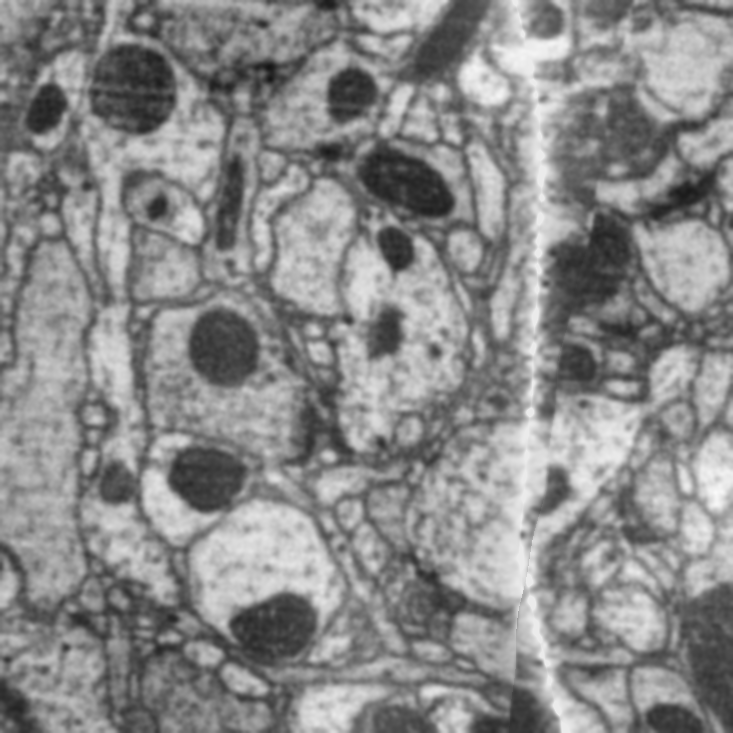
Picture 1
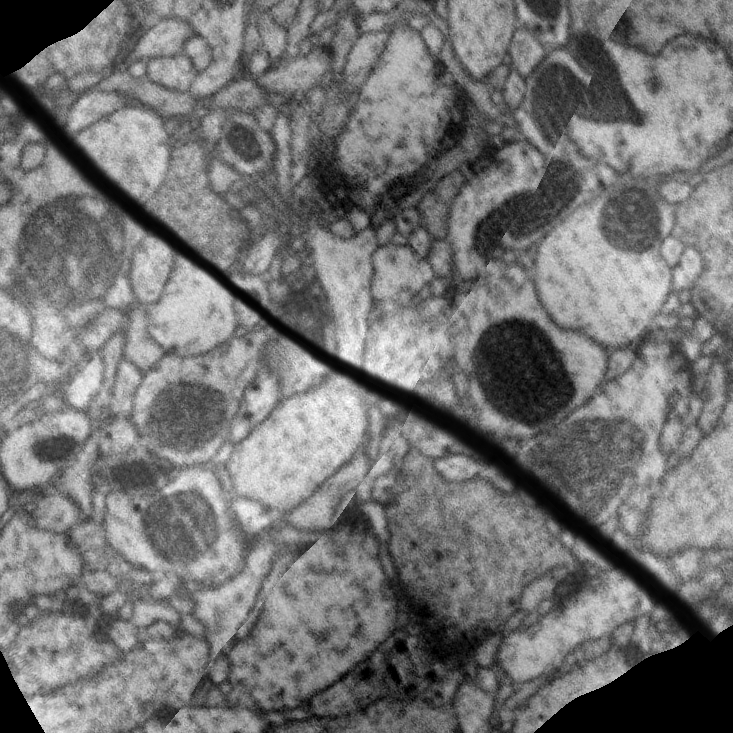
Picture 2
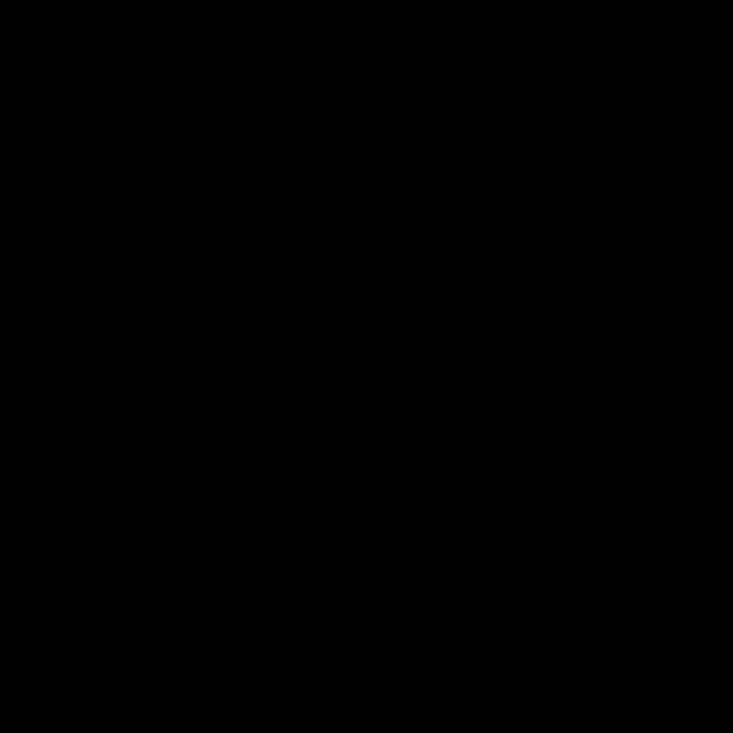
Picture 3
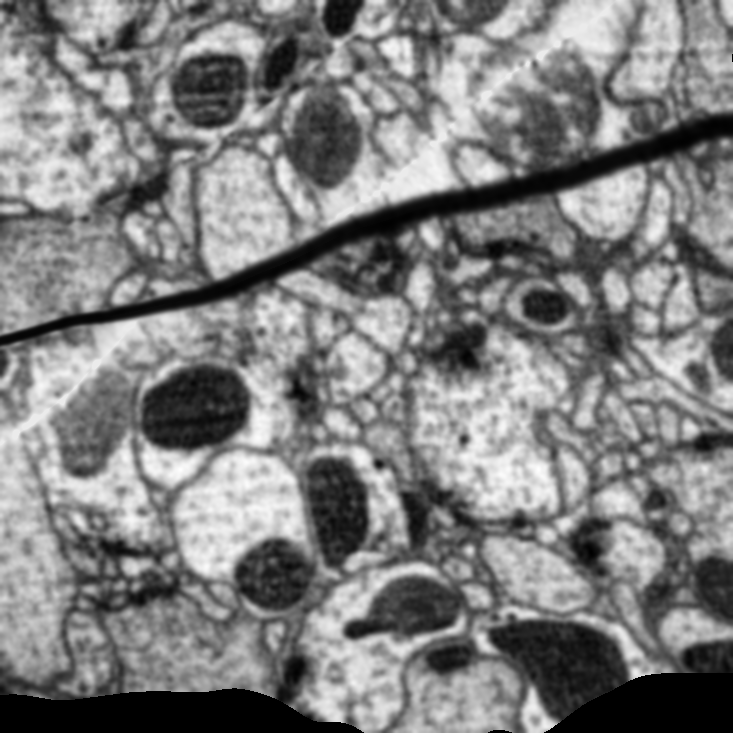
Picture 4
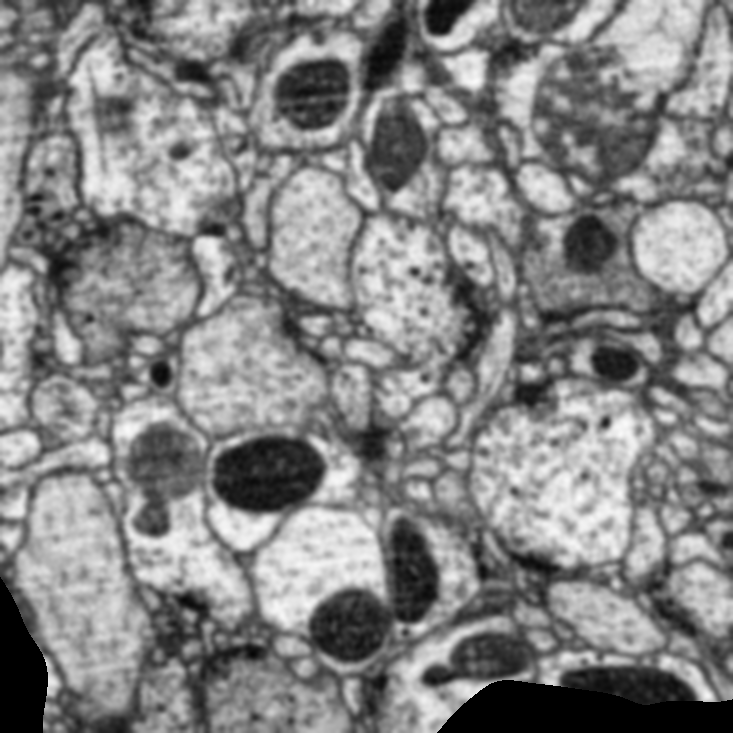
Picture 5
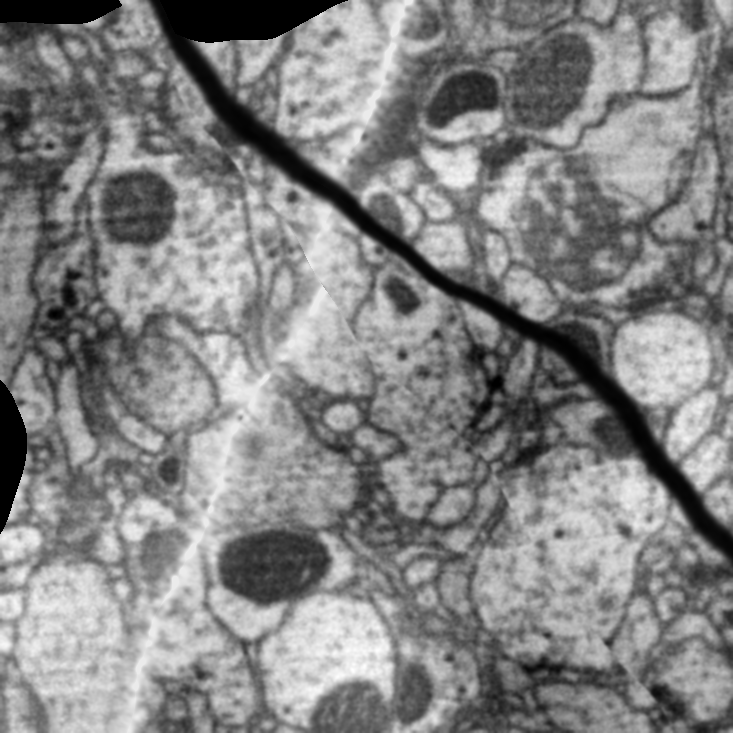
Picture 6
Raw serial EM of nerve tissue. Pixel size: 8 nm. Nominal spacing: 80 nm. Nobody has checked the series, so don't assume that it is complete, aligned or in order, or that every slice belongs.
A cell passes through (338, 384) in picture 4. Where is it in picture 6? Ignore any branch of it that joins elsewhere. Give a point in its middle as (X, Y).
(456, 503)

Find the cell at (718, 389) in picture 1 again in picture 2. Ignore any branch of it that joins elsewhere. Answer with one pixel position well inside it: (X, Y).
(177, 72)

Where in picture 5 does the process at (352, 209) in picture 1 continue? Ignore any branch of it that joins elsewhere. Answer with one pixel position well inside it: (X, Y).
(313, 223)

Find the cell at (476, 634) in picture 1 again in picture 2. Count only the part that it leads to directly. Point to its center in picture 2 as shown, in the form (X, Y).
(481, 15)

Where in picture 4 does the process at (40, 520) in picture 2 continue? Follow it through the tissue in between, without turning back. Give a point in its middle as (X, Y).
(279, 0)

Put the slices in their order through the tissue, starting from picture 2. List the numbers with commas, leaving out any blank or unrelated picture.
2, 4, 5, 6, 1

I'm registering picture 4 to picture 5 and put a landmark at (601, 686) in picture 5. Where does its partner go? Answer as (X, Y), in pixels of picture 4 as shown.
(523, 642)

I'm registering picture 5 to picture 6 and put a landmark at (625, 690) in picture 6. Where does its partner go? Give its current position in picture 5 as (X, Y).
(617, 590)

